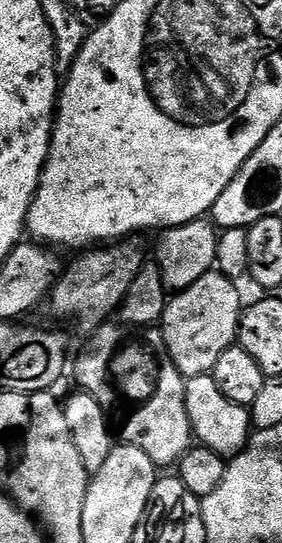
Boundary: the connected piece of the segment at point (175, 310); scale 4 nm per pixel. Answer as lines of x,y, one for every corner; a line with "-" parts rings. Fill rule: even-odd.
209,272
202,275
194,284
190,284
190,288
179,291
164,309
162,319
164,339
174,364
180,369
185,379
199,374
211,374
214,364
218,364
218,356
222,356
222,352
226,352
226,348
230,348
237,341
242,305
240,306
240,294
236,291
236,286
237,283
225,274

